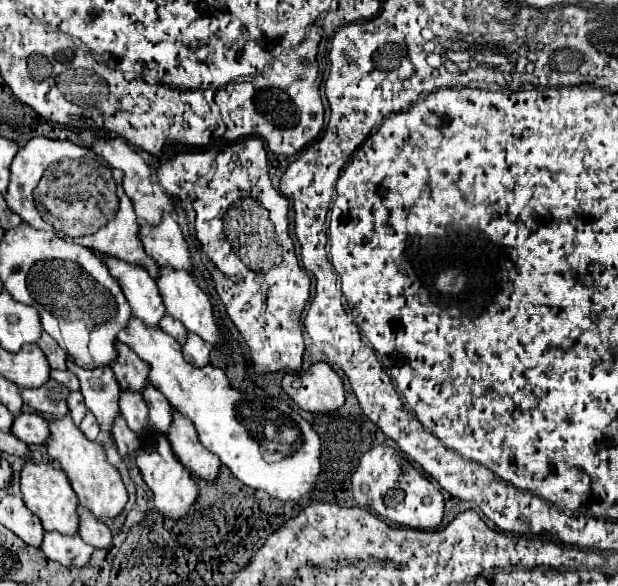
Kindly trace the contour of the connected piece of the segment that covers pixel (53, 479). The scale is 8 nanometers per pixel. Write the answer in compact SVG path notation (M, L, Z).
M26 463L20 477L20 491L26 507L42 521L46 531L58 531L62 535L78 535L78 497L64 471L44 463Z

